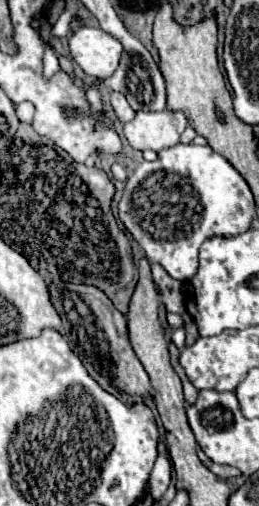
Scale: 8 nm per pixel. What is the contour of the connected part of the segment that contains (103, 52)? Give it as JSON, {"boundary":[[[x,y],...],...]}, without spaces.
{"boundary":[[[82,25],[68,41],[72,59],[82,67],[84,73],[104,79],[110,77],[122,57],[122,43],[112,35],[106,35],[100,27]]]}

